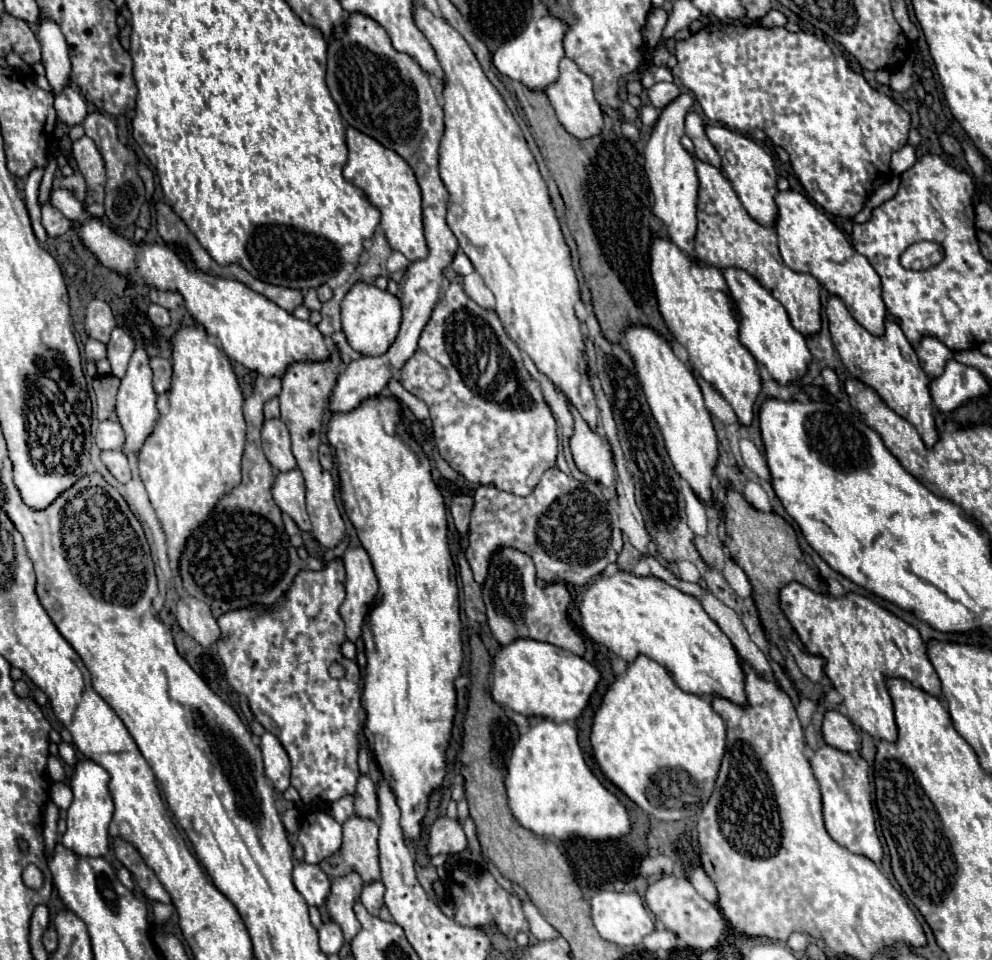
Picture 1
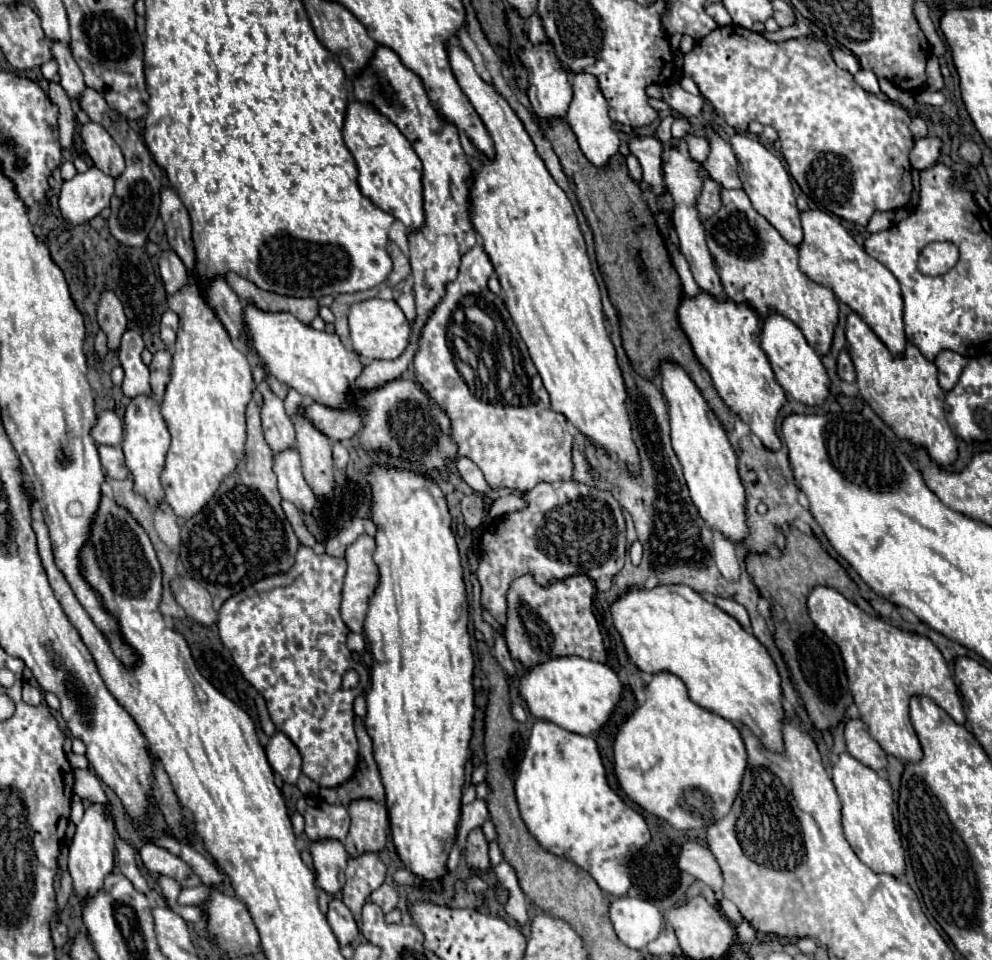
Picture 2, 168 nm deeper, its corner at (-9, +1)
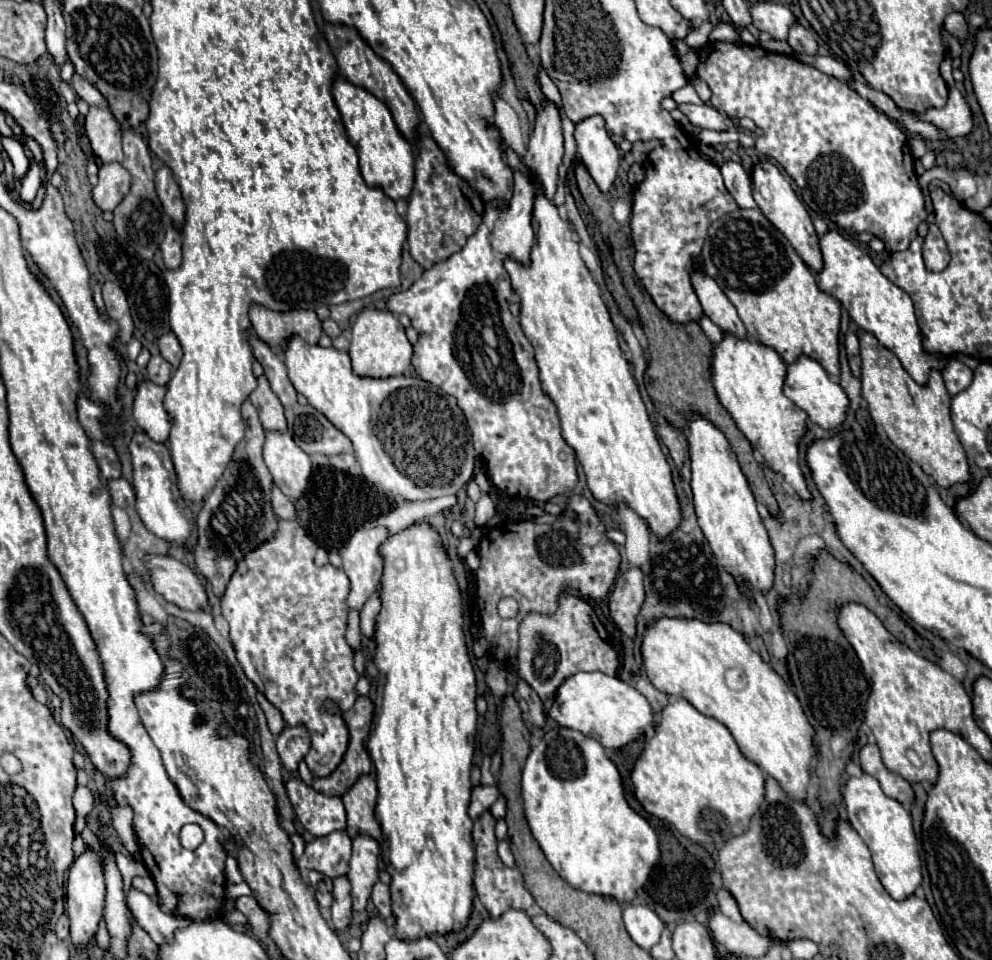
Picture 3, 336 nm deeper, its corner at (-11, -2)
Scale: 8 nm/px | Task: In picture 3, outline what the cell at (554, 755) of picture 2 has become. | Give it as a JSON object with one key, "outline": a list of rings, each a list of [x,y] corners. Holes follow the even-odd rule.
{"outline":[[[569,728],[549,730],[525,762],[521,788],[525,818],[533,838],[539,842],[555,872],[569,886],[589,894],[615,898],[619,904],[629,904],[637,898],[637,892],[645,886],[651,870],[659,862],[659,840],[649,822],[627,804],[619,770],[597,740]]]}

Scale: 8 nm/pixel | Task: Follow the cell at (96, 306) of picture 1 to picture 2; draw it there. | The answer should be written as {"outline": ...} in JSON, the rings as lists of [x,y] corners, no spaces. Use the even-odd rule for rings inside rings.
{"outline":[[[105,291],[101,295],[101,301],[97,305],[97,323],[109,339],[109,349],[115,351],[119,347],[121,335],[127,329],[127,319],[123,313],[123,305],[113,291]]]}

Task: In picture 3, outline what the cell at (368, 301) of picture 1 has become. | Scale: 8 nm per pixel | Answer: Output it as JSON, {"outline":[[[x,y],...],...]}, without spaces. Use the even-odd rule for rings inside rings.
{"outline":[[[367,308],[363,310],[357,320],[353,322],[353,332],[351,332],[351,348],[349,356],[353,362],[353,372],[363,378],[391,378],[399,376],[411,366],[411,356],[413,356],[413,346],[409,344],[405,330],[401,322],[397,320],[395,314],[389,310],[375,310]]]}

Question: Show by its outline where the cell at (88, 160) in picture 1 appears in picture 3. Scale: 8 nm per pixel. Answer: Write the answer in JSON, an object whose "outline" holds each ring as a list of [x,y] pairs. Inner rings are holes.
{"outline":[[[91,106],[85,122],[87,136],[91,140],[93,152],[107,162],[123,162],[123,150],[121,150],[121,126],[111,114],[109,108]]]}

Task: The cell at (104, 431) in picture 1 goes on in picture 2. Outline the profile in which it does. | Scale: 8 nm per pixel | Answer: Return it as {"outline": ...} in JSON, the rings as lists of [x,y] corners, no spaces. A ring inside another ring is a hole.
{"outline":[[[101,411],[97,425],[93,427],[93,439],[101,445],[121,445],[123,423],[115,411]]]}

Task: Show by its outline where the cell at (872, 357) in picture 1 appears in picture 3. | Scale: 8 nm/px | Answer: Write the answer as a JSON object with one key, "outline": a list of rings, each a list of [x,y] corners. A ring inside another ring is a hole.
{"outline":[[[859,332],[861,342],[861,382],[863,398],[869,404],[869,414],[875,424],[883,426],[889,440],[915,464],[923,468],[941,488],[957,482],[969,482],[969,462],[965,450],[953,430],[951,422],[951,396],[943,384],[941,372],[929,374],[929,384],[919,386],[901,366],[899,358],[883,348],[873,334]]]}

